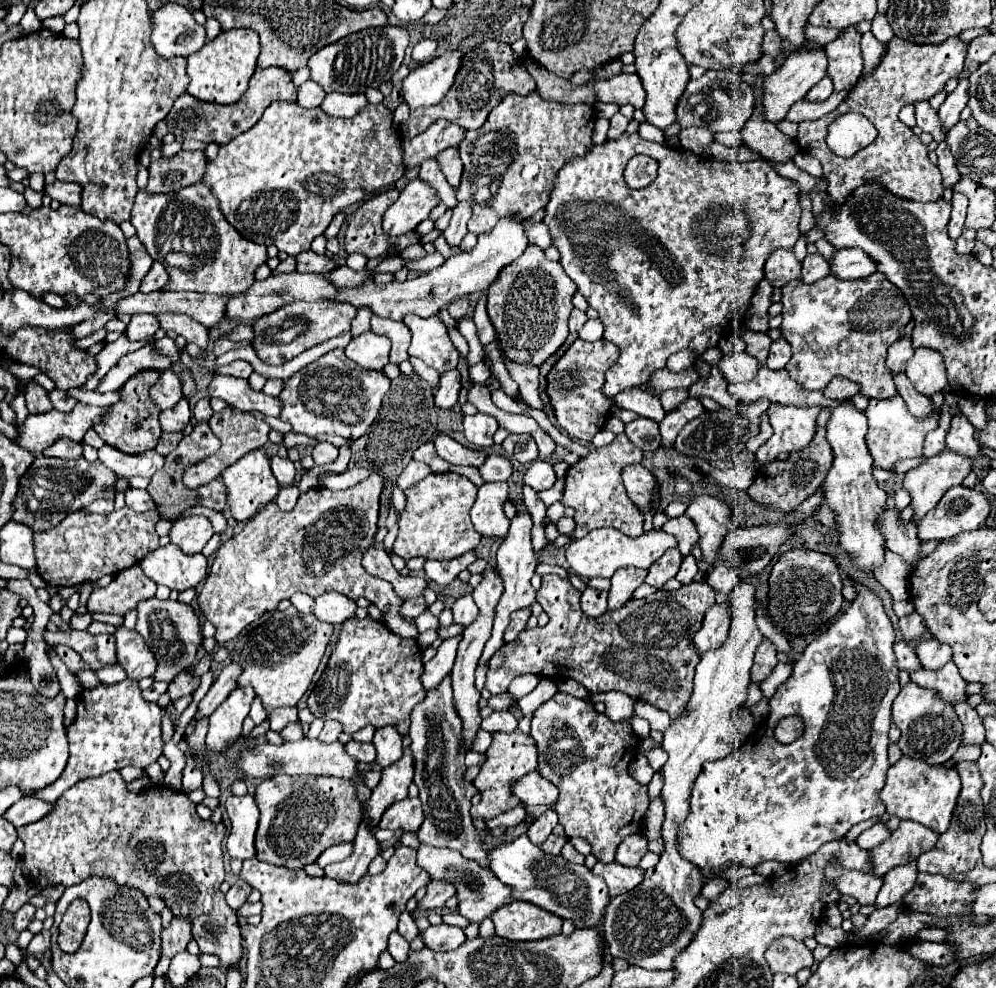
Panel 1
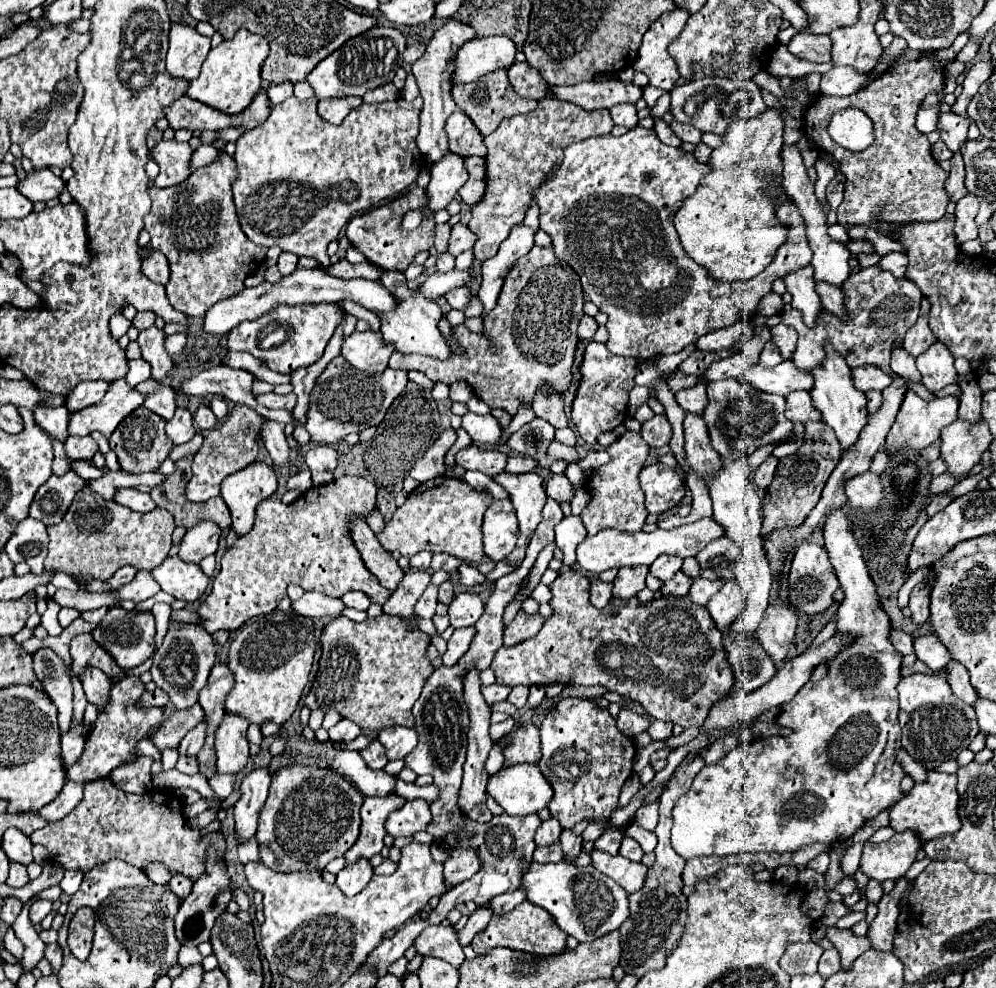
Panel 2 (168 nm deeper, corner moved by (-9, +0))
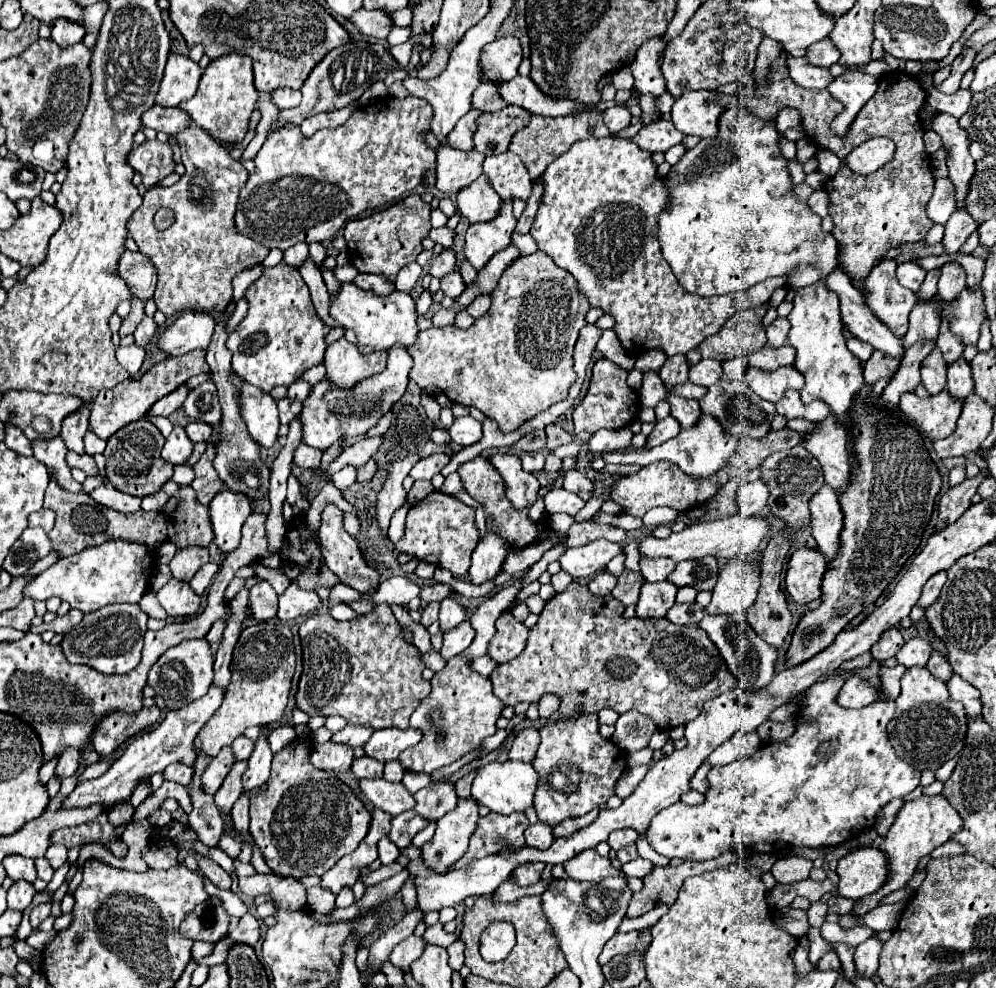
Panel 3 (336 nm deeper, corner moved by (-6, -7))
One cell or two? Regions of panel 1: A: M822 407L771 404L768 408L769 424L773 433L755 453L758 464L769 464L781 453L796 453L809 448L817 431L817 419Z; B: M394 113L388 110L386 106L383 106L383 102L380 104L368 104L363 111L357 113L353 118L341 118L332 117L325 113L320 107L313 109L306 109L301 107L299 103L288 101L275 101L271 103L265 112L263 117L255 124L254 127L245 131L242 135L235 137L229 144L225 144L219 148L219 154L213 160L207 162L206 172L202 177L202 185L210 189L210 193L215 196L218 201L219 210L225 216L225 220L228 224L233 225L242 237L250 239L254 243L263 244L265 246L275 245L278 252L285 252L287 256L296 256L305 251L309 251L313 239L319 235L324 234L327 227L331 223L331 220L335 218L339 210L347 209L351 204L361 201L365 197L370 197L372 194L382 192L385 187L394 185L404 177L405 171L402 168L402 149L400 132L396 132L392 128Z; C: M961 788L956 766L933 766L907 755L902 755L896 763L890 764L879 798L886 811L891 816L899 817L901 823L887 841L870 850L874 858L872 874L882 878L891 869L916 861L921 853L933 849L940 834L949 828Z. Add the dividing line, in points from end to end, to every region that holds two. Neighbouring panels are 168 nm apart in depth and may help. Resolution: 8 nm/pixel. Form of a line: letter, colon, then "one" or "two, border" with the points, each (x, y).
A: one
B: one
C: two, border (901, 820), (909, 819), (921, 822), (939, 834)

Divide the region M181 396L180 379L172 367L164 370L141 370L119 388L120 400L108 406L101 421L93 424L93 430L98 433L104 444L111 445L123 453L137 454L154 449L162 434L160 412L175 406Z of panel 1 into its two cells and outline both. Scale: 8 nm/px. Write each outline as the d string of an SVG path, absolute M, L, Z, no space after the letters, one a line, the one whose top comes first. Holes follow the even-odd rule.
M172 367L161 370L160 381L157 381L149 392L150 400L157 406L158 412L175 406L181 399L181 383Z
M146 369L127 379L118 390L120 400L113 402L98 423L93 424L93 430L98 433L104 444L111 445L123 453L143 453L154 449L160 439L162 429L159 421L160 412L150 400L149 392L160 381L161 370Z

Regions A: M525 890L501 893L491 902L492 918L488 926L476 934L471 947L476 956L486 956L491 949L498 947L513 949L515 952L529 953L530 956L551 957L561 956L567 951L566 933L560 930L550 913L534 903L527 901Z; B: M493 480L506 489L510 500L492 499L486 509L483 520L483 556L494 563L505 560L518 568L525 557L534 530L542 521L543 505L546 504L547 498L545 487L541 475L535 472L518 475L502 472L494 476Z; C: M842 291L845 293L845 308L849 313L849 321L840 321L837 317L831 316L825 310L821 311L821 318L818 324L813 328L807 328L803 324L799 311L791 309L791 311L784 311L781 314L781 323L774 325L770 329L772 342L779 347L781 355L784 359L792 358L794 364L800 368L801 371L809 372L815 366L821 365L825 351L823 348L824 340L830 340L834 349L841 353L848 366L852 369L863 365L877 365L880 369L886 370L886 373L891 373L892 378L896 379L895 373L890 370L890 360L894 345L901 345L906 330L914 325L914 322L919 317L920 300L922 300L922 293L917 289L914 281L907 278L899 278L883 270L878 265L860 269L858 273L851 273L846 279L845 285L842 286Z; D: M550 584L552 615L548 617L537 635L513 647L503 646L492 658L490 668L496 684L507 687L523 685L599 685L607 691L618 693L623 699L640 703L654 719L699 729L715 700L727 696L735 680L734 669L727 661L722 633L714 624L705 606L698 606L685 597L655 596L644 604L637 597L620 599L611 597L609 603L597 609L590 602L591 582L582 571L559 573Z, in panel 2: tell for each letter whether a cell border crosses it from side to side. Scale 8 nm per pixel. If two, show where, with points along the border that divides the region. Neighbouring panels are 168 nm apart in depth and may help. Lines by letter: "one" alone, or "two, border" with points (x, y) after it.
A: two, border (526, 900), (522, 900), (508, 912), (493, 914)
B: two, border (509, 500), (516, 515), (518, 536), (513, 548), (505, 559)
C: two, border (782, 322), (791, 326), (797, 333), (795, 351), (792, 357)
D: one

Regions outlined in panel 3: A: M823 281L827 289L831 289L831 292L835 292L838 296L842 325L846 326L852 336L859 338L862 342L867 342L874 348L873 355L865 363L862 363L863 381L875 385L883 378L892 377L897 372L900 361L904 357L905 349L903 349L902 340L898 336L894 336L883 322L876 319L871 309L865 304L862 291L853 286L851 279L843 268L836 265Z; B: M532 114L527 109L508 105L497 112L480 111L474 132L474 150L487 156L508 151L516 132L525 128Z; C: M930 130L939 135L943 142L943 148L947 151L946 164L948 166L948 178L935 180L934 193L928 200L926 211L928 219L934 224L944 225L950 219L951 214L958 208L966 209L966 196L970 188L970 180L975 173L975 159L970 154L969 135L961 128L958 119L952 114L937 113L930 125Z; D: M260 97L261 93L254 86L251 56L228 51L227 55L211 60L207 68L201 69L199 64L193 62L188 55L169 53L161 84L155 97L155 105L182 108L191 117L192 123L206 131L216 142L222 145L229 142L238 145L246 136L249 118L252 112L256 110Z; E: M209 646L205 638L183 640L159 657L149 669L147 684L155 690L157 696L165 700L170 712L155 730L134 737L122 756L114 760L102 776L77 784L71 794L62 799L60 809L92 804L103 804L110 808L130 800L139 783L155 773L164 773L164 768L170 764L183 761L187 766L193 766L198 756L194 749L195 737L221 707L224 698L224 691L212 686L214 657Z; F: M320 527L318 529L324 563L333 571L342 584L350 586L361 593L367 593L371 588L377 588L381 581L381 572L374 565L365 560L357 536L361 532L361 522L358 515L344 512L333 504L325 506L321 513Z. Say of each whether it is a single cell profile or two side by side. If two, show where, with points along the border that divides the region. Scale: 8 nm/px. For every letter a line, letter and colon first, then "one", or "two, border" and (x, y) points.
A: two, border (874, 351), (878, 349), (899, 361)
B: one
C: two, border (947, 178), (954, 185), (955, 206), (957, 208)
D: two, border (203, 69), (194, 94), (183, 100), (178, 106)
E: two, border (211, 685), (204, 695), (178, 709), (170, 711)
F: two, border (344, 512), (343, 527), (356, 539)

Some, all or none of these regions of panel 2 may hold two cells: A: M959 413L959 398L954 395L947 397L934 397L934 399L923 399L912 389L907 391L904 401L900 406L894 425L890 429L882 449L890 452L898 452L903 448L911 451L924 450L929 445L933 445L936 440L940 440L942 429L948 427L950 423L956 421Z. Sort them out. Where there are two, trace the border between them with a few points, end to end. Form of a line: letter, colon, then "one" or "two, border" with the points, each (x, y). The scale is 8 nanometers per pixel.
A: one

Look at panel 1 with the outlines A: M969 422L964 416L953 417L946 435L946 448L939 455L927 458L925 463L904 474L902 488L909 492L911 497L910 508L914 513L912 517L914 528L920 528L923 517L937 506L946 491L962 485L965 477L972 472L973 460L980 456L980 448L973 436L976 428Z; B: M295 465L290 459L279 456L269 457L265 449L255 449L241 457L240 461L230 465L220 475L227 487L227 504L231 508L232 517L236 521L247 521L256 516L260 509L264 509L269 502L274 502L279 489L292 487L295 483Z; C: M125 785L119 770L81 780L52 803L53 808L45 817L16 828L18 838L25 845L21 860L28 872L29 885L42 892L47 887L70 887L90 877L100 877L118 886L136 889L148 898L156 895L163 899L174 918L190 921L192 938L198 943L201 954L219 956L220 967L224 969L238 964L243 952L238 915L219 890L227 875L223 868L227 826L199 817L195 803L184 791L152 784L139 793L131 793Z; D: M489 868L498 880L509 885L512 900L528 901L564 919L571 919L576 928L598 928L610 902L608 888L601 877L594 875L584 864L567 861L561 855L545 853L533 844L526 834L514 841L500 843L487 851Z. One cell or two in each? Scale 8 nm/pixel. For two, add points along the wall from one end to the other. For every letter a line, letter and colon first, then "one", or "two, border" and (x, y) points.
A: two, border (945, 448), (949, 448), (972, 460)
B: two, border (271, 458), (271, 472), (276, 481), (282, 486)
C: one
D: one

